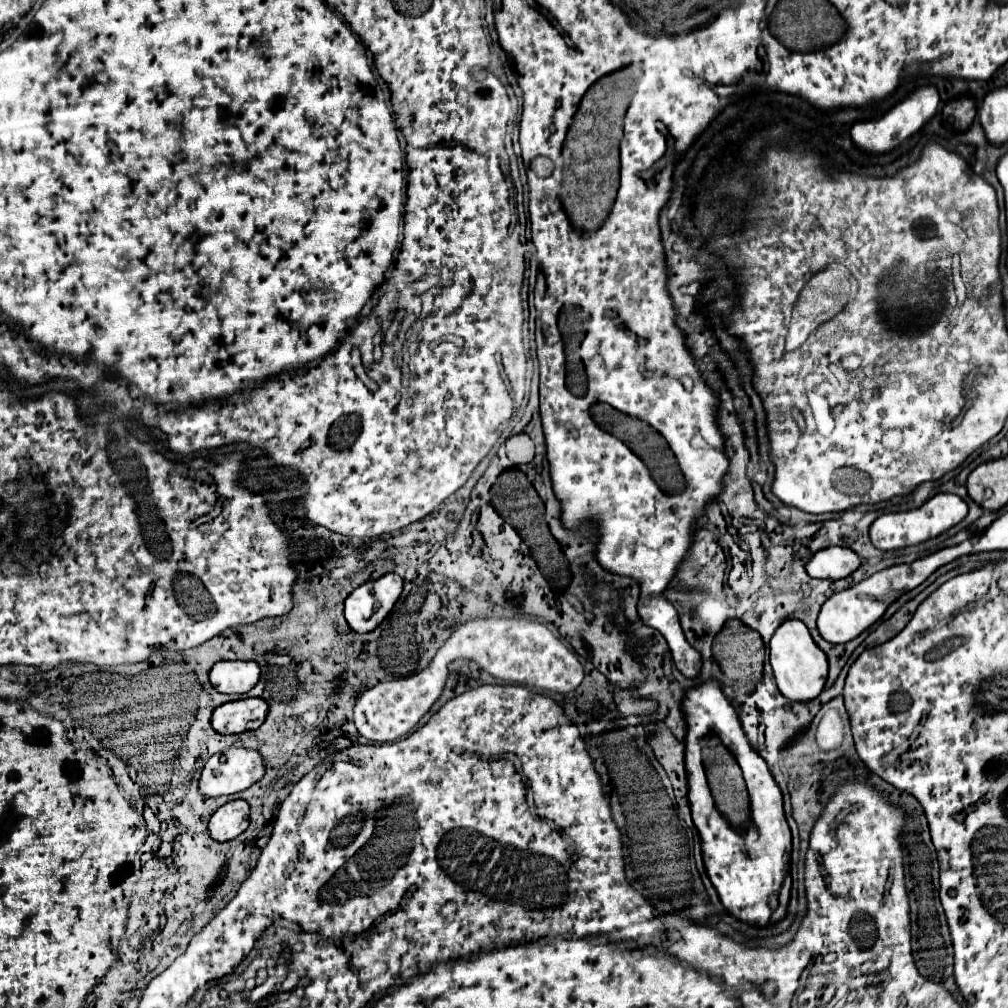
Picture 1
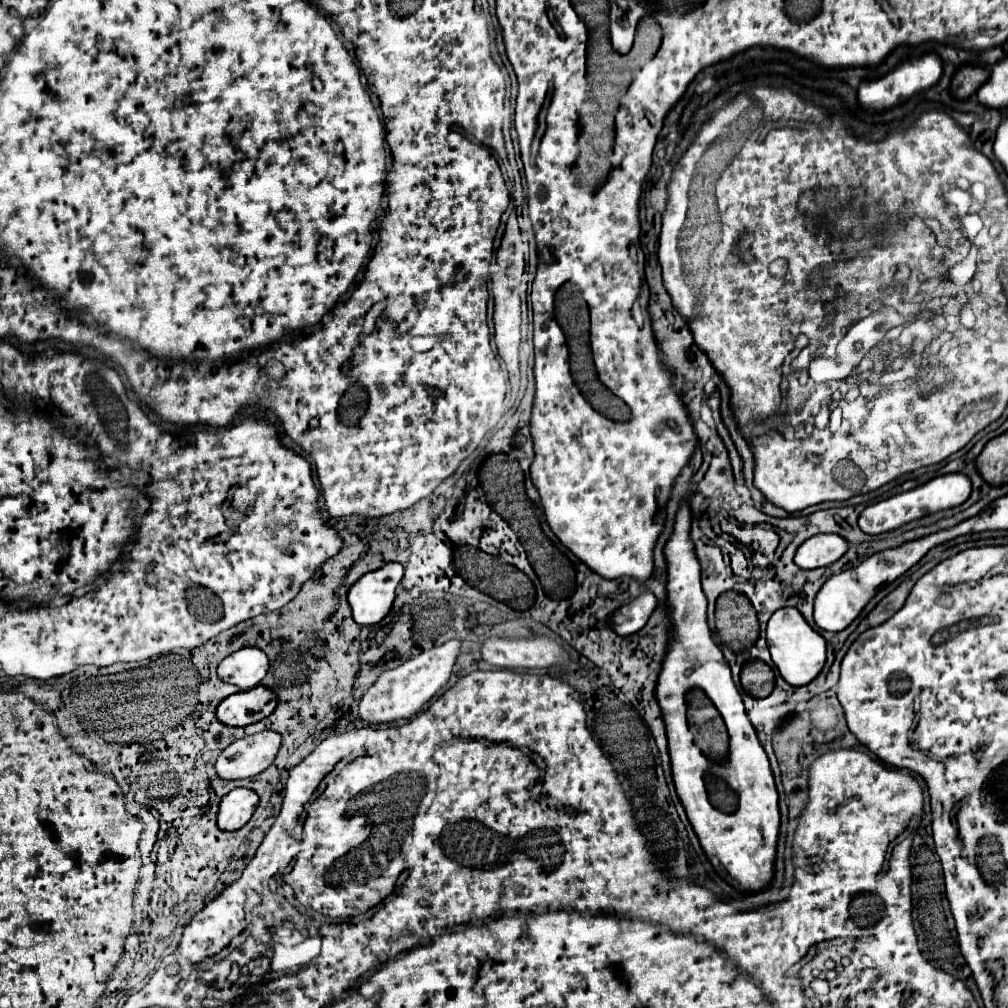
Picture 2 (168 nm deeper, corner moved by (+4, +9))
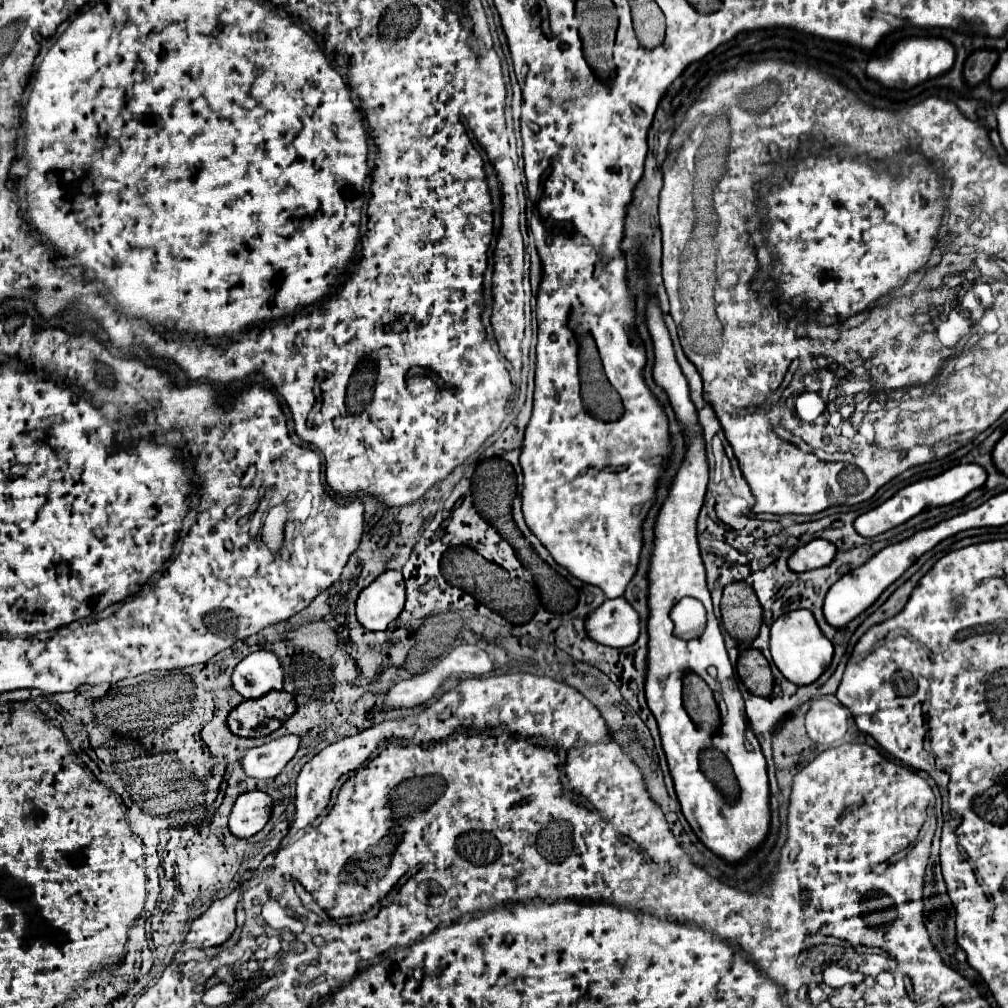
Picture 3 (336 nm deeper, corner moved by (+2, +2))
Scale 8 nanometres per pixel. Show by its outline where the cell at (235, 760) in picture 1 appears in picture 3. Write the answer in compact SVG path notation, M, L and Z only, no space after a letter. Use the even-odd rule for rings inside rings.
M281 736L267 744L249 748L241 760L241 766L247 776L257 780L275 778L285 764L295 756L299 748L299 736Z

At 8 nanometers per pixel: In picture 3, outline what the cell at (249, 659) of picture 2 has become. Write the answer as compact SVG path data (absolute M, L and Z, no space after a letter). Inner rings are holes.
M259 650L245 656L231 674L233 688L243 698L259 698L283 688L283 668L273 652Z

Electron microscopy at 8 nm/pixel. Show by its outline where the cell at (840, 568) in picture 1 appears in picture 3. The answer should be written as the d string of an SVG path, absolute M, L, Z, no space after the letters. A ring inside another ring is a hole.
M813 540L813 542L801 546L789 558L789 568L795 572L817 570L823 566L829 566L835 560L835 554L837 554L837 548L829 540Z

